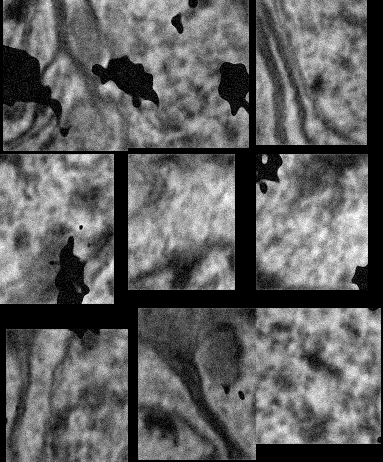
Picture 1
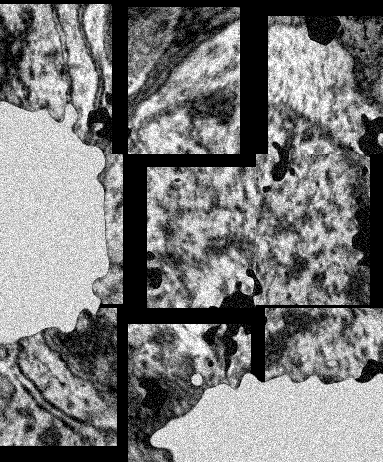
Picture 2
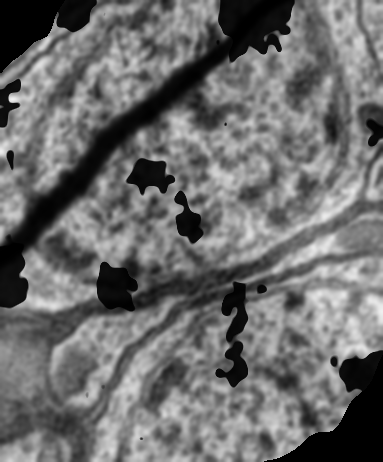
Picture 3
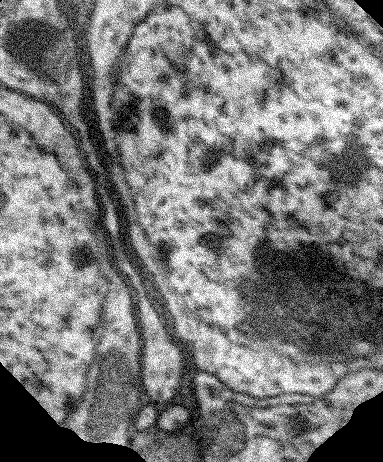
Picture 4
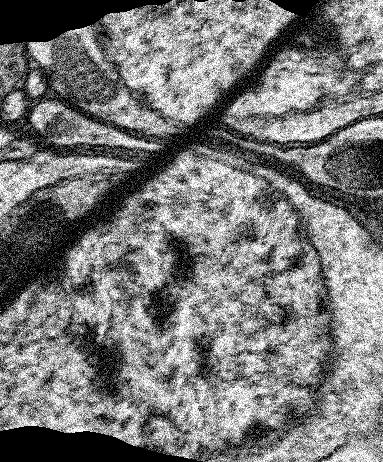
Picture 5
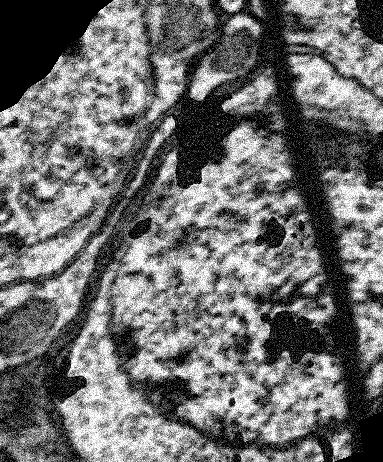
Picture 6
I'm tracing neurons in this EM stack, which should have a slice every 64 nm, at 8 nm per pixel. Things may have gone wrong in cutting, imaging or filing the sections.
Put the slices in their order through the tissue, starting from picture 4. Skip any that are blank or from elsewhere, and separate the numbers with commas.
4, 5, 2, 6, 1, 3

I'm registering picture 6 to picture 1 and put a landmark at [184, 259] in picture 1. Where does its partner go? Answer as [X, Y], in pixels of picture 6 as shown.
[161, 399]

